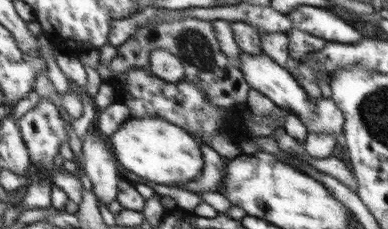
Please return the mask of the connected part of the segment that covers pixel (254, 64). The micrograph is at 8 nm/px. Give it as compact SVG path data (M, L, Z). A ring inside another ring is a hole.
M240 52L239 67L243 69L247 83L252 85L252 89L268 97L272 103L275 103L276 107L286 109L294 114L300 123L304 125L307 133L332 135L336 139L336 148L342 146L341 138L345 117L340 107L334 101L330 98L324 99L321 97L316 102L311 102L295 79L282 67L276 65L264 52L260 52L260 55L248 55L248 53Z

